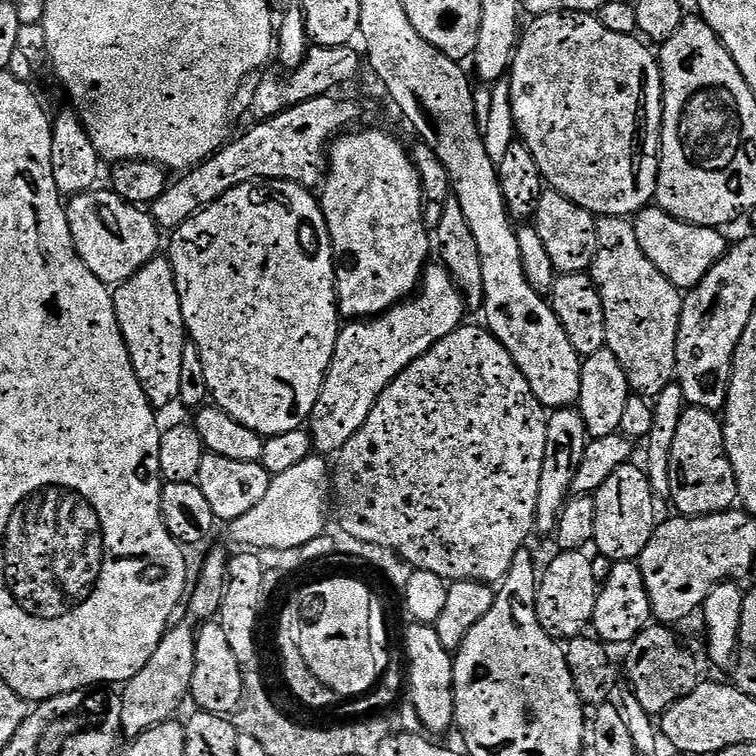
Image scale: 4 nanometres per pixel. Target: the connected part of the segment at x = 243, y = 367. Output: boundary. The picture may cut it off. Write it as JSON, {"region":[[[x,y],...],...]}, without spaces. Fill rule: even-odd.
{"region":[[[251,180],[242,186],[234,186],[234,190],[226,190],[222,198],[194,214],[194,218],[182,222],[182,226],[171,233],[172,241],[169,244],[167,241],[166,244],[166,256],[170,261],[171,275],[174,277],[174,290],[180,295],[184,326],[191,343],[196,344],[202,354],[202,366],[206,369],[206,386],[215,407],[265,438],[304,428],[309,423],[328,367],[336,353],[336,343],[342,327],[340,305],[336,298],[336,258],[332,254],[330,230],[319,199],[312,195],[309,189],[289,180]]]}

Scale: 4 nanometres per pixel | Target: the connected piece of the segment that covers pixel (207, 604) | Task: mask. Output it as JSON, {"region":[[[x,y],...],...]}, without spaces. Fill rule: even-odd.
{"region":[[[216,548],[204,560],[200,568],[200,577],[195,577],[190,595],[186,600],[188,613],[184,621],[173,623],[160,639],[160,645],[154,650],[150,662],[122,688],[122,726],[125,737],[135,738],[156,724],[173,719],[176,707],[189,695],[192,687],[192,675],[195,672],[196,640],[198,628],[211,621],[217,615],[224,601],[224,592],[228,588],[228,570],[230,556]]]}

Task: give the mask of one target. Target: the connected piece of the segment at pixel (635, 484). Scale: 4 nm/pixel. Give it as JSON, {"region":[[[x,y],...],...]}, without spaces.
{"region":[[[636,462],[618,466],[606,482],[594,493],[596,497],[596,518],[594,520],[594,548],[597,548],[608,562],[635,561],[646,550],[646,542],[654,534],[658,523],[656,501],[651,482],[645,469]]]}

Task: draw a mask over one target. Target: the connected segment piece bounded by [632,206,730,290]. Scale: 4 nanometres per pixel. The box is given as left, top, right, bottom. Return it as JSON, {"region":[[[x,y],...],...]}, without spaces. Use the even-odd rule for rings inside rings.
{"region":[[[649,206],[637,212],[632,225],[634,234],[638,234],[638,246],[642,246],[642,254],[646,254],[646,258],[658,266],[661,274],[681,290],[696,288],[730,247],[730,240],[723,236],[725,233],[721,229],[688,224],[659,206]]]}

